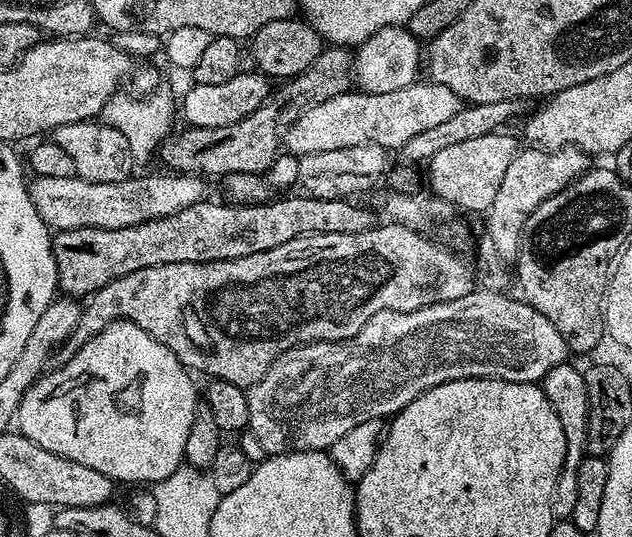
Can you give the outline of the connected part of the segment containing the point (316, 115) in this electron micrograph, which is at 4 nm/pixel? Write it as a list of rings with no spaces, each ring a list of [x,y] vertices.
[[[415,82],[404,86],[404,90],[388,90],[388,94],[351,90],[301,112],[286,130],[284,148],[287,153],[293,153],[297,157],[365,144],[375,144],[387,150],[400,150],[404,142],[416,138],[416,134],[431,126],[444,123],[462,106],[463,101],[452,90],[448,90],[448,86],[429,82]]]

